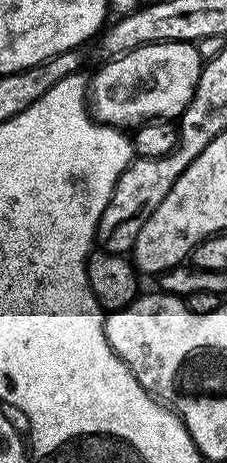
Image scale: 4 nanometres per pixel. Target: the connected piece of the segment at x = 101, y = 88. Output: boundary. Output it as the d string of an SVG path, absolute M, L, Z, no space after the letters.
M159 42L134 48L103 65L90 78L91 113L108 126L139 128L153 120L179 119L196 91L202 59L191 42Z

